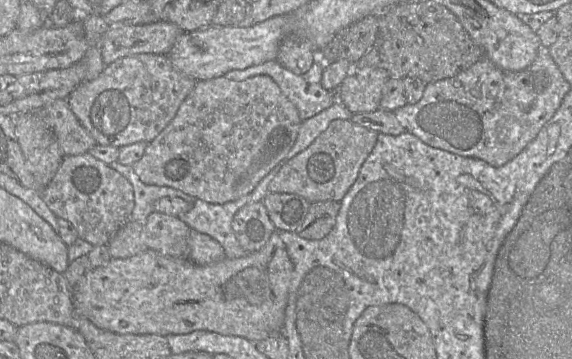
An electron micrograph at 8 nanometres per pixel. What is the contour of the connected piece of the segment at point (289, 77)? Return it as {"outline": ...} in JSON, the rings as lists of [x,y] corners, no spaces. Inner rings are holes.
{"outline":[[[277,60],[248,67],[243,70],[231,70],[224,76],[226,79],[243,81],[257,75],[267,75],[280,87],[283,94],[295,105],[302,121],[311,118],[324,109],[329,108],[337,99],[337,91],[329,91],[322,86],[322,75],[325,65],[313,62],[311,68],[303,75],[296,75],[292,71],[283,67]]]}

